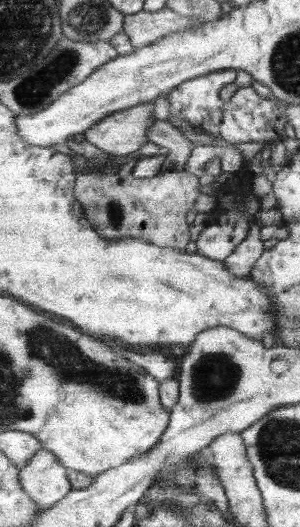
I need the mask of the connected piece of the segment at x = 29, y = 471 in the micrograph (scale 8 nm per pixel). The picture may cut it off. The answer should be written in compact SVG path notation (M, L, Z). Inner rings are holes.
M44 448L21 469L21 484L42 511L48 510L73 490L69 472L58 456Z

